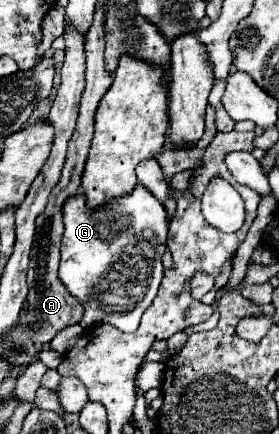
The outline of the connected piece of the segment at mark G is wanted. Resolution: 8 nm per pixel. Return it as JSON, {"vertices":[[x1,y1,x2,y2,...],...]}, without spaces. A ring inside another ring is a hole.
{"vertices":[[136,184,134,192,118,196,98,210,86,206,86,196,74,194,62,206,62,214,64,238,60,248,60,280,74,298,82,300,84,316,80,326,86,330,94,324,114,324,122,332,136,330,140,316,152,304,164,276,162,254,166,250,170,222,164,204,142,188,142,184],[126,250,128,264,116,264]]}

